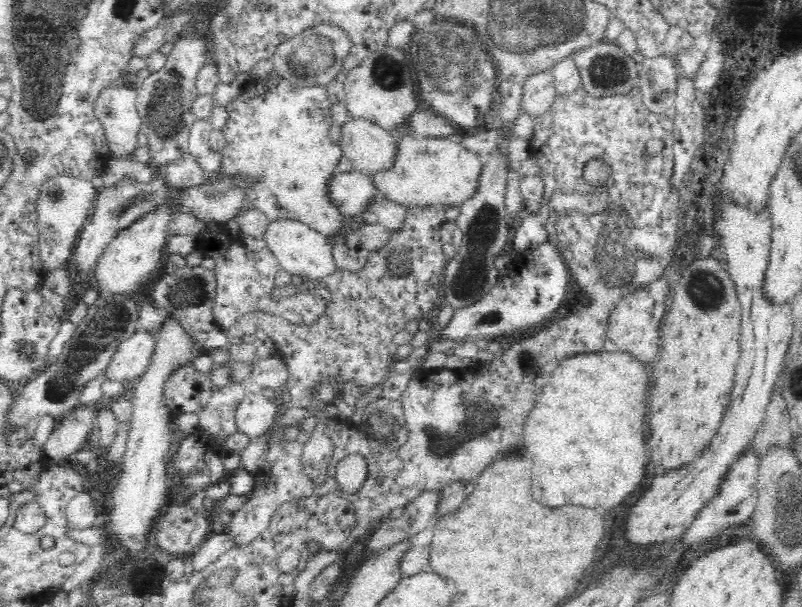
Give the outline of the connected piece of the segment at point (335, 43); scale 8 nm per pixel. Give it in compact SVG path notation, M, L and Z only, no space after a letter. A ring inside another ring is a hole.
M322 22L304 29L302 32L287 37L273 52L272 70L276 71L295 86L314 86L320 84L335 88L339 80L336 70L342 76L346 70L345 59L351 50L352 41L348 33L338 25ZM332 78L332 80L330 80Z

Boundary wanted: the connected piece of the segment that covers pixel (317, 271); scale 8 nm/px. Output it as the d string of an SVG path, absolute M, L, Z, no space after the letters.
M276 218L270 221L257 243L266 247L277 260L279 268L300 286L309 287L320 277L327 277L337 268L331 253L329 237L298 220Z

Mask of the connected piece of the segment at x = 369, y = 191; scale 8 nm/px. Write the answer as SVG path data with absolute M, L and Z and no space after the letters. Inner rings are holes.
M354 169L335 170L327 178L325 188L330 203L352 223L377 194L369 173Z

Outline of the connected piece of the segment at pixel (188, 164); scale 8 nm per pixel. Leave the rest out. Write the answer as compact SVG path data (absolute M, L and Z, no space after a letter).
M186 150L178 159L165 164L161 172L166 177L168 185L172 185L174 189L193 187L194 185L198 186L198 184L208 178L208 175L202 166L200 166L200 161L196 159L194 154Z

